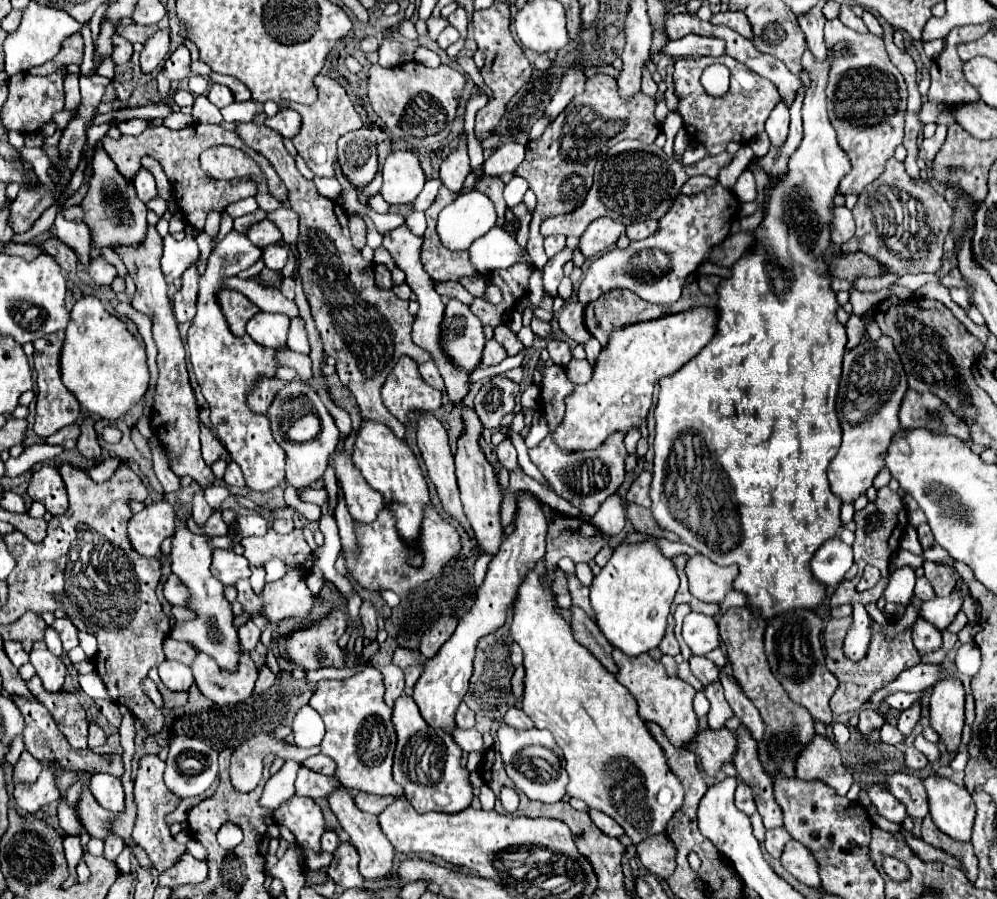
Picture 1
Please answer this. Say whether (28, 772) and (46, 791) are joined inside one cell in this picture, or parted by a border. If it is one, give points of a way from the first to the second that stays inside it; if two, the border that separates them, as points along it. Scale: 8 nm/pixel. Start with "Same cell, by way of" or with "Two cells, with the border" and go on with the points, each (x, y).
Two cells, with the border (15, 785), (29, 783), (33, 784), (40, 777), (40, 774), (42, 773), (44, 766)

